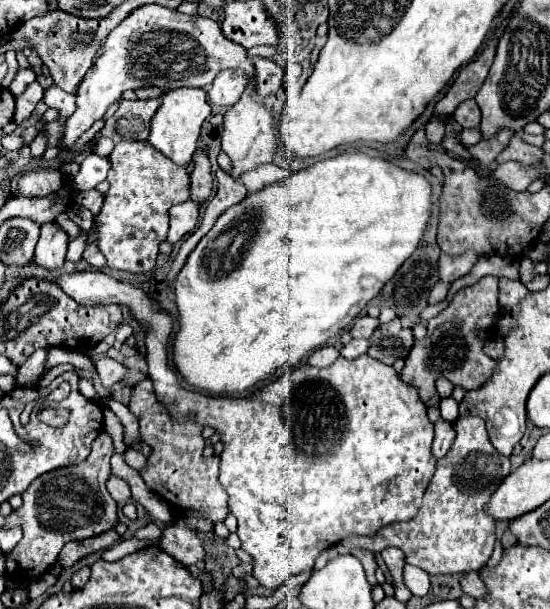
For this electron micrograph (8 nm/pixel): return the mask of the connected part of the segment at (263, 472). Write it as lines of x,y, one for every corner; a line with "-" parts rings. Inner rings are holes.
102,271
64,273
56,277
54,283
80,305
128,305
132,317
146,331
146,361
158,399
174,417
194,413
200,425
214,427
220,433
224,441
220,483
228,491
230,513
238,519
236,533
242,541
242,549
254,557
252,575
262,587
274,591
288,577
312,571
314,561
324,549
338,545
350,535
374,537
378,529
390,523
410,521
410,517
418,513
422,495
436,469
436,459
430,453
434,425
428,421
426,405
420,401
418,391
404,383
394,367
374,361
368,355
360,355
352,361
338,357
324,369
302,365
290,375
266,385
260,395
242,399
208,397
180,387
166,355
174,319
160,311
156,301
142,289
116,281

